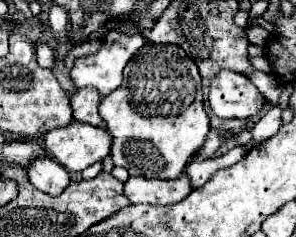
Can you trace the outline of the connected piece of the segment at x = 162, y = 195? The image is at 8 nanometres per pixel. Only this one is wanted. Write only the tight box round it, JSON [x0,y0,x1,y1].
[125,174,189,206]

